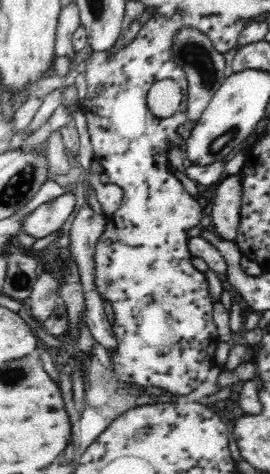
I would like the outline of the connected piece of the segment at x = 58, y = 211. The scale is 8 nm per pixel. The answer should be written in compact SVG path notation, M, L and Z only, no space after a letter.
M66 192L57 199L39 205L21 221L24 235L31 237L32 240L37 240L54 233L71 215L75 205L77 203L71 192Z

